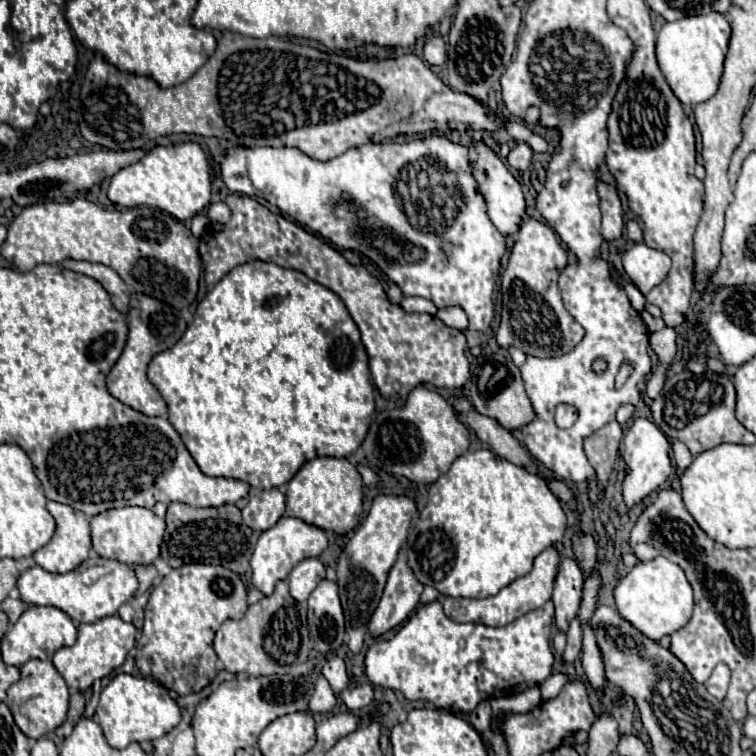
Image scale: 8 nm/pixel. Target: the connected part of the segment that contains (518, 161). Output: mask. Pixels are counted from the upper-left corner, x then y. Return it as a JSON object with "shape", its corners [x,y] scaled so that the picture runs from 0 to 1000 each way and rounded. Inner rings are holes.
{"shape":[[[685,188],[672,204],[672,217],[688,228],[696,228],[701,222],[701,209],[704,209],[704,196],[696,188]]]}

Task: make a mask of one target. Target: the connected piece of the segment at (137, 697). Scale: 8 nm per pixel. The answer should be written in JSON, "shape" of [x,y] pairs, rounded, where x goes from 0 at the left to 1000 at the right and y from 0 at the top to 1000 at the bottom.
{"shape":[[[159,889],[135,913],[124,952],[135,960],[140,981],[148,989],[167,989],[172,981],[206,979],[217,974],[230,960],[235,960],[241,947],[238,947],[238,934],[233,931],[233,926],[206,899],[183,897],[183,894]]]}

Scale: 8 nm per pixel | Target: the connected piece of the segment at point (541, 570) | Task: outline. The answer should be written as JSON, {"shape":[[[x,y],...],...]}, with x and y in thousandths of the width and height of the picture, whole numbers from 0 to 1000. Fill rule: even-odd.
{"shape":[[[722,725],[720,730],[714,730],[706,738],[704,757],[683,765],[680,770],[667,775],[656,788],[646,788],[646,791],[635,791],[635,794],[590,788],[587,796],[585,796],[587,812],[601,823],[640,823],[643,828],[669,828],[677,820],[688,817],[690,812],[712,804],[722,794],[728,794],[728,786],[730,786],[730,778],[733,778],[733,759],[738,757],[738,738],[741,738],[741,733],[733,725]]]}

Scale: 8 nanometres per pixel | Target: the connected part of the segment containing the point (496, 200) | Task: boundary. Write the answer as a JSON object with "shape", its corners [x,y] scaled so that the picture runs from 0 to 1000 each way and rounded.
{"shape":[[[640,185],[627,188],[627,201],[630,209],[624,212],[624,225],[627,225],[627,238],[632,241],[632,251],[640,259],[643,275],[646,275],[646,286],[651,291],[651,296],[664,307],[664,310],[680,310],[690,294],[690,288],[696,286],[696,267],[693,267],[693,257],[690,257],[690,246],[685,243],[685,238],[672,228],[672,222],[667,220],[667,214],[661,212],[661,206],[646,193],[640,190]]]}

